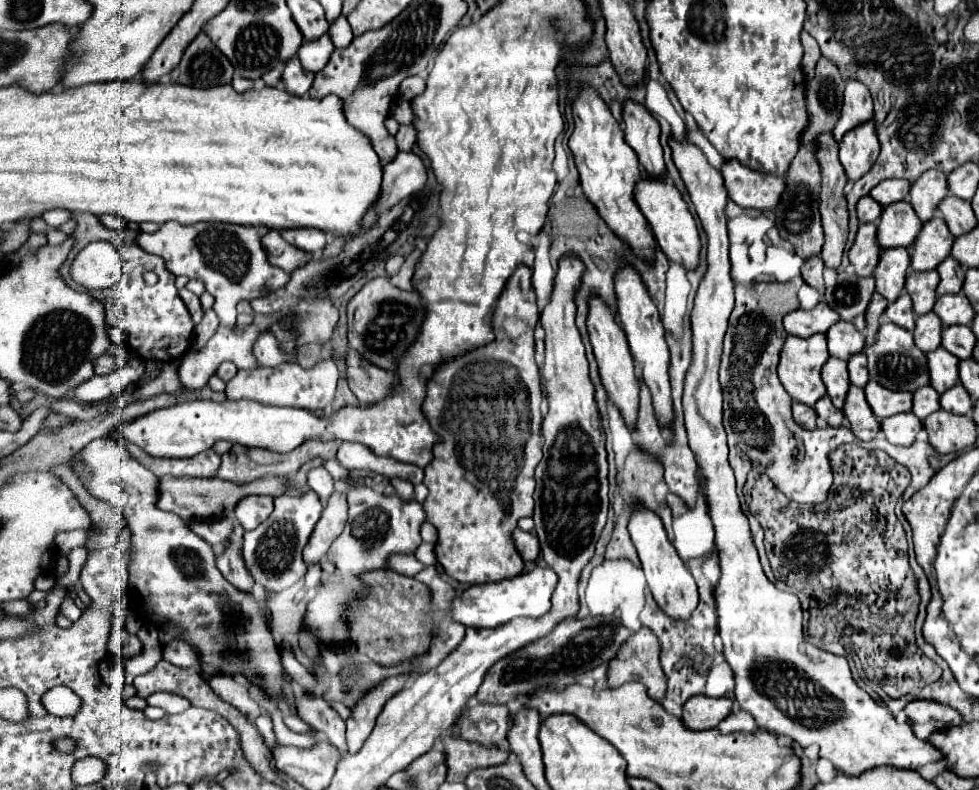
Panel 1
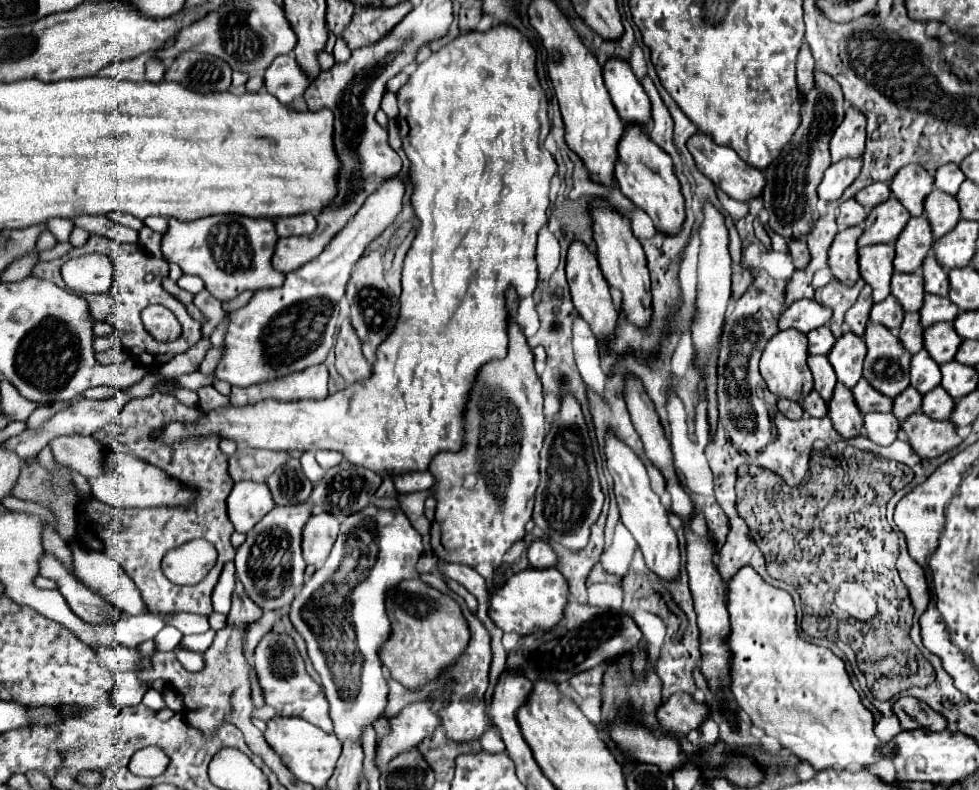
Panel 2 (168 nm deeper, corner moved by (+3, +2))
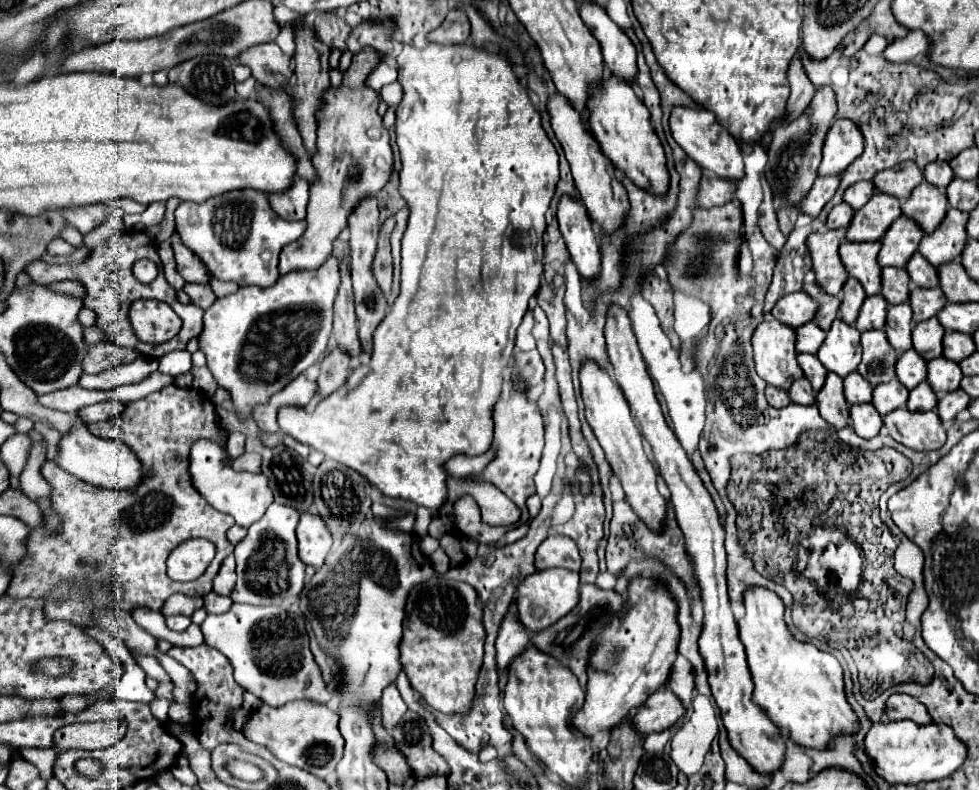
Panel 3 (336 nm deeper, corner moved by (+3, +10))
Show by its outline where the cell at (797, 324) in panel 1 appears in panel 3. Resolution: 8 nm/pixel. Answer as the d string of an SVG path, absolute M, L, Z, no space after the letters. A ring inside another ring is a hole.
M797 291L797 293L789 293L783 299L779 299L771 315L785 325L799 327L799 325L813 321L817 311L819 311L819 303L811 299L807 293Z

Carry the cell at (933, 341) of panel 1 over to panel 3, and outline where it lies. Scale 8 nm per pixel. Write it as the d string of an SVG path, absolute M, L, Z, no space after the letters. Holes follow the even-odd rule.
M901 303L901 305L893 305L887 311L887 323L885 323L885 333L889 337L889 343L897 349L897 351L907 351L913 347L911 341L911 307L909 303Z

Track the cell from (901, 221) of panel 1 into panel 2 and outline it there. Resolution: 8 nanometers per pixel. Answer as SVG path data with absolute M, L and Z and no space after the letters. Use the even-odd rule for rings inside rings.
M889 197L887 201L871 209L871 213L865 219L865 231L859 237L857 245L865 247L875 243L895 243L897 233L903 231L903 225L907 225L909 219L911 215L907 213L907 209L903 209L899 201Z

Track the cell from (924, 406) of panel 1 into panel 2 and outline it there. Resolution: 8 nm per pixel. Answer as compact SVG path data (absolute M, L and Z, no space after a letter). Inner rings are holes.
M907 387L903 393L899 393L893 399L893 415L899 417L899 421L903 421L903 417L909 417L911 413L919 411L919 401L921 401L921 393L915 393L915 389Z

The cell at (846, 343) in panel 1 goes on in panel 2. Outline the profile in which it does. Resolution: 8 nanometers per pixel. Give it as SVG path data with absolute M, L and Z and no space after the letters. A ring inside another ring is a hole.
M819 327L807 333L809 339L809 355L827 355L835 345L835 337L827 327Z

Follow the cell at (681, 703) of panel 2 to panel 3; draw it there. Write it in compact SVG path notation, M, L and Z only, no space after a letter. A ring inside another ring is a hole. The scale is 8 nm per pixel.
M671 691L653 693L635 713L633 725L637 731L649 735L653 731L665 731L677 723L685 715L685 707L681 699Z

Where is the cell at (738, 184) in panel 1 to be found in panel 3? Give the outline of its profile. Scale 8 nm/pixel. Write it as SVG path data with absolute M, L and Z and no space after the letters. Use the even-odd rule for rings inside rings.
M675 107L671 113L671 135L673 139L683 147L683 151L701 167L715 171L721 179L733 179L741 181L745 175L745 165L743 165L743 155L737 145L737 141L729 135L727 129L723 129L711 111L705 109L687 109L687 107Z

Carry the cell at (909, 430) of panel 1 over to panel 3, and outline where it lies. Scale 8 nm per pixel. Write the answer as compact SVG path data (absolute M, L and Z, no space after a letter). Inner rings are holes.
M871 403L853 405L851 407L851 421L853 421L857 435L863 439L871 439L871 437L879 435L881 427L883 427L883 415Z

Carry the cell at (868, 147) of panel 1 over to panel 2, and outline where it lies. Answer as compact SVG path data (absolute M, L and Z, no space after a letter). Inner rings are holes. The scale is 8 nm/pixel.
M861 159L859 161L839 161L839 165L831 165L825 171L825 177L817 187L819 199L837 201L843 195L843 191L855 181L861 165L863 165Z

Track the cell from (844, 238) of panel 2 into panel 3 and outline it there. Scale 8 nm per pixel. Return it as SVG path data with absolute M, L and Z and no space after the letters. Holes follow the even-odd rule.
M835 229L827 233L813 233L807 239L807 247L813 259L813 269L817 273L817 283L829 295L843 293L843 281L847 281L847 271L839 257L839 245L845 239L845 229Z

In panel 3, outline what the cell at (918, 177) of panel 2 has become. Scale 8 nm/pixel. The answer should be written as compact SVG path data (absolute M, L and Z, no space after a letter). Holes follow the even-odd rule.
M903 161L873 177L873 183L879 191L889 193L897 199L907 199L921 181L923 181L923 171L913 161Z

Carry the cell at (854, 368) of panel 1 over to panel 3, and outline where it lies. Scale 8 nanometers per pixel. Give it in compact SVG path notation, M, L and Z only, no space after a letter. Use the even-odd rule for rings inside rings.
M837 319L827 331L827 339L817 353L819 361L839 377L847 377L861 361L859 337L861 333L855 327Z

